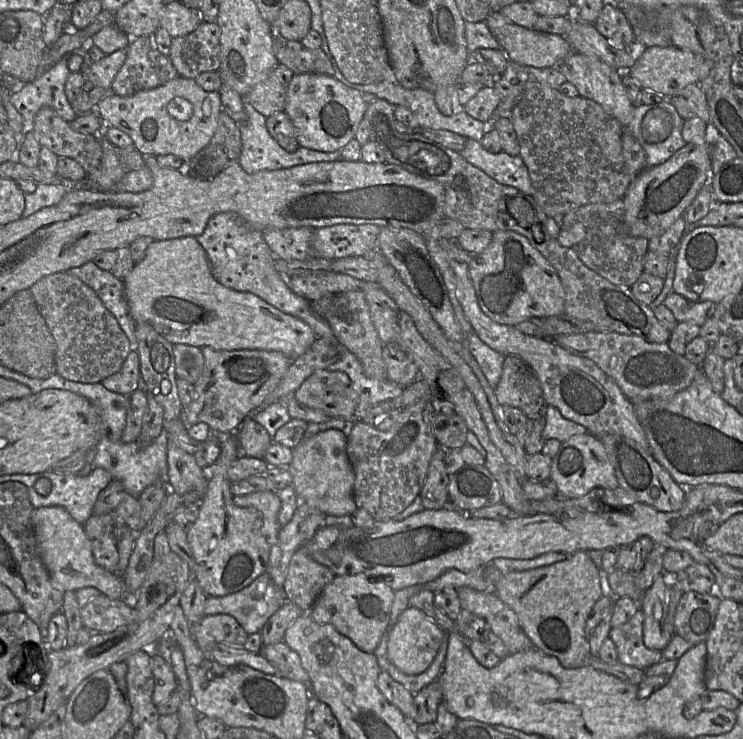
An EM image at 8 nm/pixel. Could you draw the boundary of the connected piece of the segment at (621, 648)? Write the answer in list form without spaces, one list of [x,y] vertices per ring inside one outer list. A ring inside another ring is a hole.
[[[641,609],[626,623],[612,627],[609,638],[614,642],[618,662],[642,670],[659,663],[663,659],[662,651],[651,650],[643,641],[644,613]]]

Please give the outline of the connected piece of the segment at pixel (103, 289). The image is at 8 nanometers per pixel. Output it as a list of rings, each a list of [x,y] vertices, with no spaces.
[[[92,261],[64,272],[78,277],[96,292],[107,310],[117,319],[131,343],[131,349],[137,350],[136,323],[129,313],[123,280],[117,278],[112,271],[101,269]]]

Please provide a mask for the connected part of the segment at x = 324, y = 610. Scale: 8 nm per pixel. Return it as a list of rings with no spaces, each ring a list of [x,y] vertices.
[[[365,574],[340,575],[318,595],[308,614],[317,623],[331,624],[361,651],[373,653],[389,622],[394,591],[382,580]]]

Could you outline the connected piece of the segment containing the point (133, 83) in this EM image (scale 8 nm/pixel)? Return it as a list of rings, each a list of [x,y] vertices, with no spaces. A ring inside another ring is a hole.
[[[153,35],[132,38],[126,60],[110,90],[119,96],[131,96],[175,79],[179,74],[168,55],[160,52]]]

